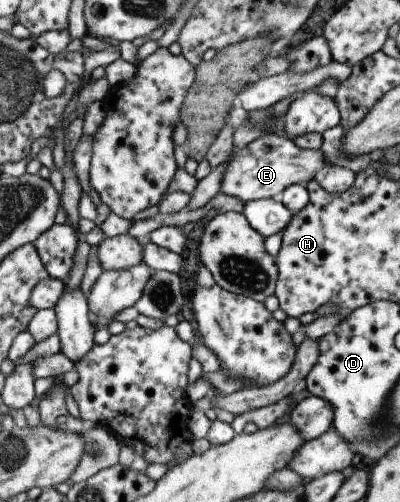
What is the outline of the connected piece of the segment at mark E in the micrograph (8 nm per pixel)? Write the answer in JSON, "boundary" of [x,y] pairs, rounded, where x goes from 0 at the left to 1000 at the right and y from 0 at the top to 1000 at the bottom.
{"boundary":[[[708,267],[648,271],[570,319],[565,339],[555,347],[550,384],[590,394],[608,406],[673,392],[698,392],[700,384],[725,369],[760,371],[770,363],[790,361],[820,327],[800,295],[750,297]]]}

